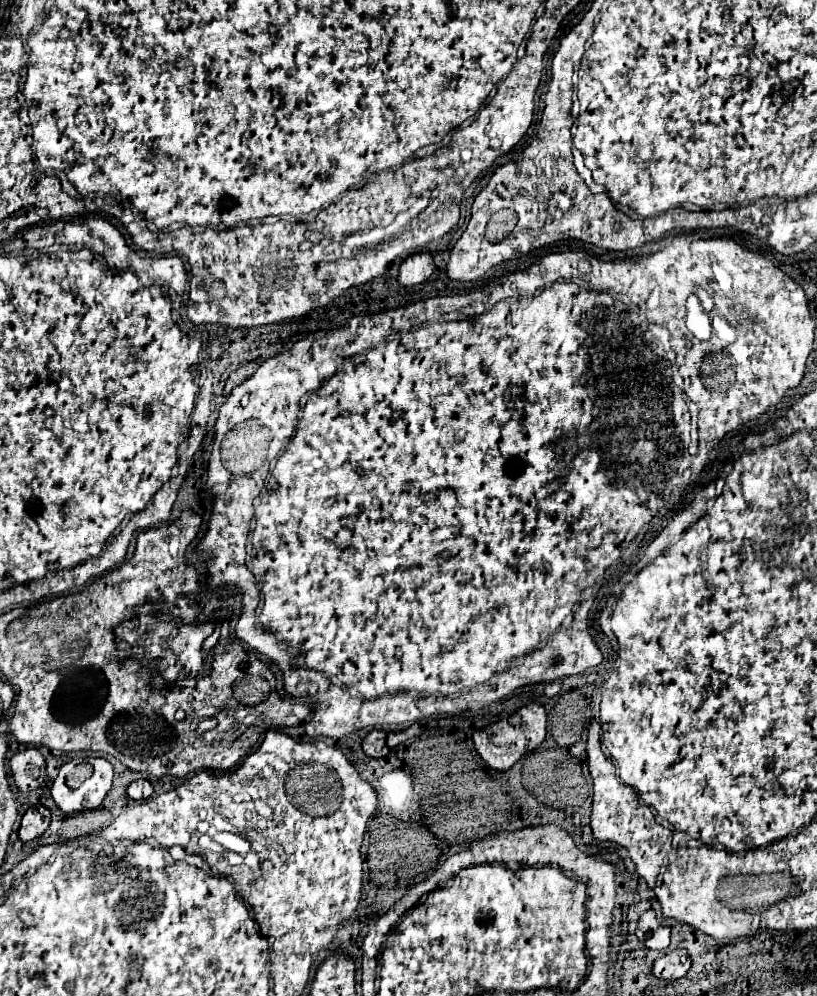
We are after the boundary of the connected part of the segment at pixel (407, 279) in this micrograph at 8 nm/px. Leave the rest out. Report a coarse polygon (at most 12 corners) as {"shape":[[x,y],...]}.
{"shape":[[416,252],[400,264],[398,282],[416,286],[434,270],[430,252]]}

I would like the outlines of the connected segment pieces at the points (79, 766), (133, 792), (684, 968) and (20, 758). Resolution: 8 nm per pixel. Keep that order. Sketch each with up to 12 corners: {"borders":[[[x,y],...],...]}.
{"borders":[[[106,758],[62,764],[50,792],[66,814],[98,808],[112,786]],[[134,780],[128,786],[132,800],[146,800],[152,794],[148,780]],[[672,950],[654,962],[654,976],[682,978],[690,970],[686,950]],[[36,748],[10,758],[16,786],[30,792],[44,782],[46,764]]]}

